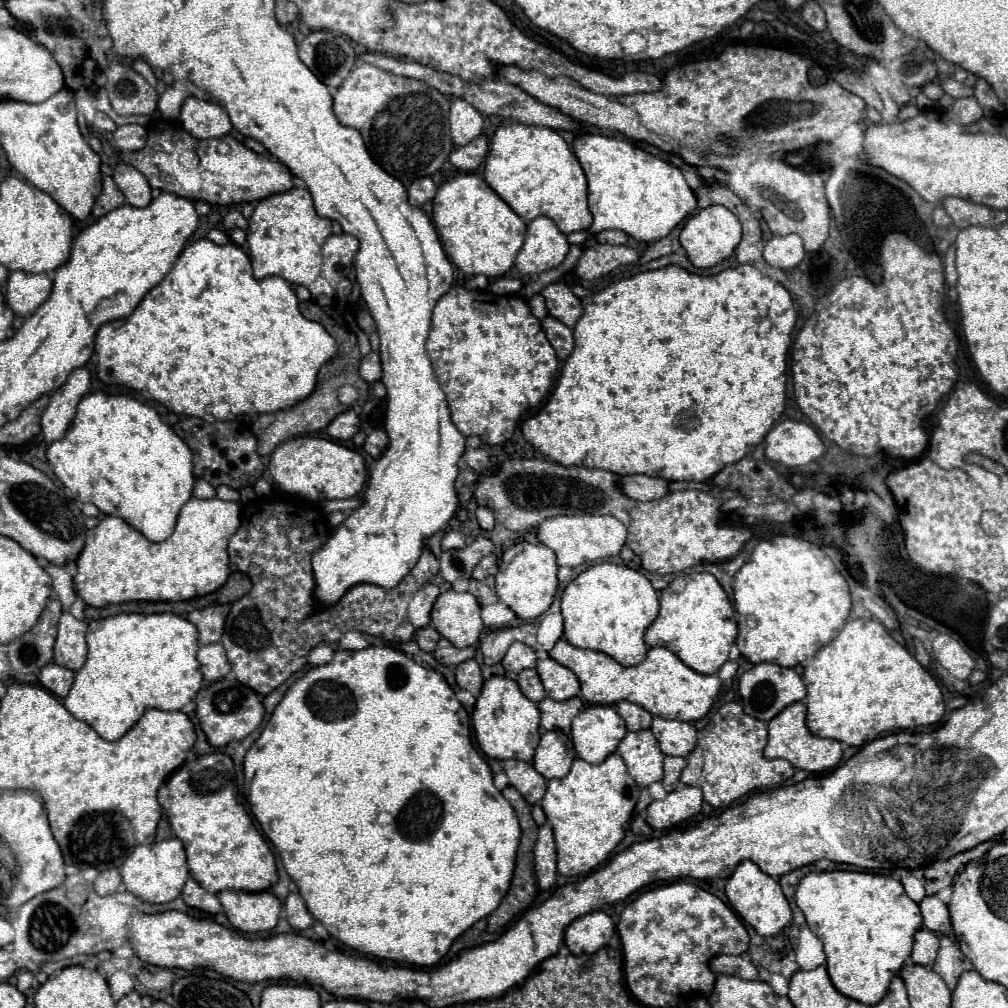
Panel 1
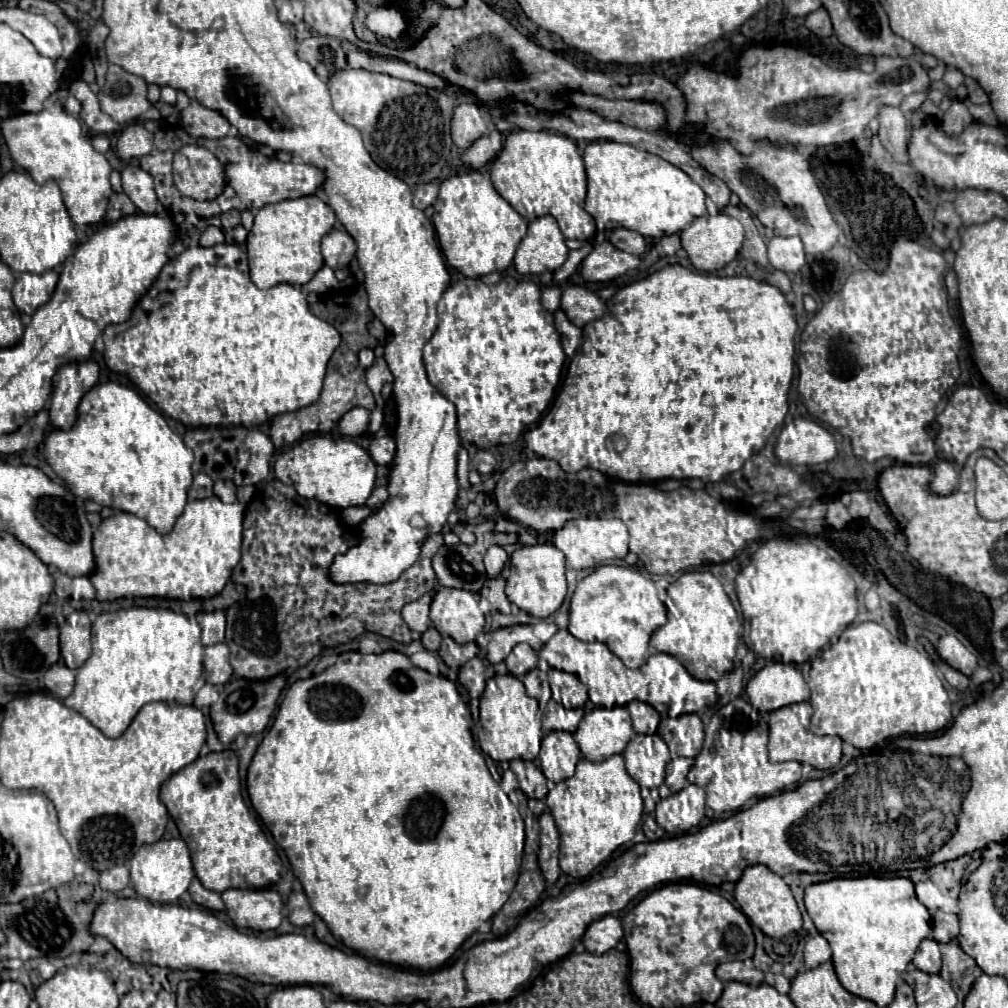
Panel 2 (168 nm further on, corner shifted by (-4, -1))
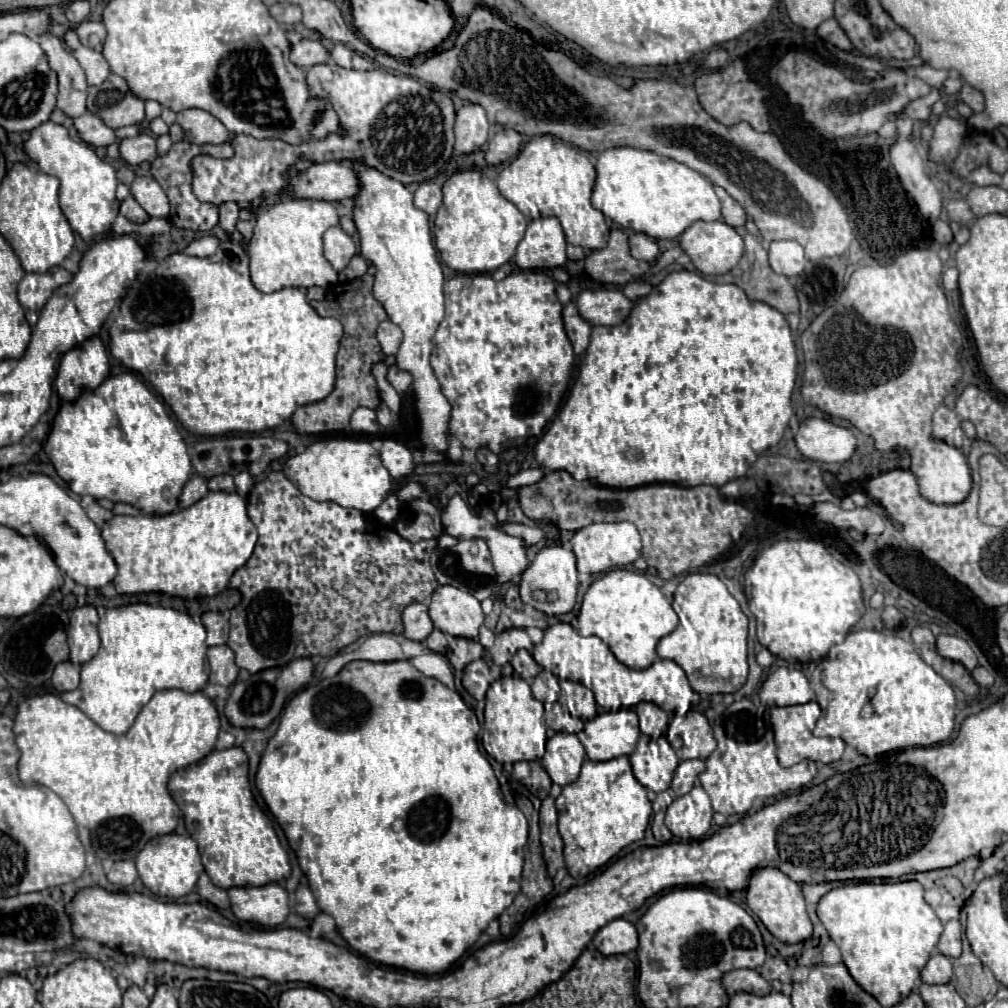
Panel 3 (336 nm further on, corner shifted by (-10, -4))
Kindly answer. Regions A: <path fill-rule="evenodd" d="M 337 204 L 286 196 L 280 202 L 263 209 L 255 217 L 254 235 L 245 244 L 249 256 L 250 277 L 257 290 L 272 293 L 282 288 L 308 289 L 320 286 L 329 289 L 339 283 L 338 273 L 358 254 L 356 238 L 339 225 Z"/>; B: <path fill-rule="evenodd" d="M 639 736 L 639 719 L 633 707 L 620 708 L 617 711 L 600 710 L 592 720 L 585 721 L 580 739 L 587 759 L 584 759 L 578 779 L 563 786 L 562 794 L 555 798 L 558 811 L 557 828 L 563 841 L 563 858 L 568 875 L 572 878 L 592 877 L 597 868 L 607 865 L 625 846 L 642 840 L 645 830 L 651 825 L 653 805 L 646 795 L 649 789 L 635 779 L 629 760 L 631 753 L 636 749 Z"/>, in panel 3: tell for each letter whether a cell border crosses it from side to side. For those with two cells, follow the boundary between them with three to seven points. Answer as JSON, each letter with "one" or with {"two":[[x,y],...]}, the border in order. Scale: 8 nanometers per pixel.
{"A":{"two":[[338,225],[331,226],[322,235],[322,251],[325,259],[339,272]]},"B":{"two":[[629,756],[625,754],[605,760],[587,759]]}}

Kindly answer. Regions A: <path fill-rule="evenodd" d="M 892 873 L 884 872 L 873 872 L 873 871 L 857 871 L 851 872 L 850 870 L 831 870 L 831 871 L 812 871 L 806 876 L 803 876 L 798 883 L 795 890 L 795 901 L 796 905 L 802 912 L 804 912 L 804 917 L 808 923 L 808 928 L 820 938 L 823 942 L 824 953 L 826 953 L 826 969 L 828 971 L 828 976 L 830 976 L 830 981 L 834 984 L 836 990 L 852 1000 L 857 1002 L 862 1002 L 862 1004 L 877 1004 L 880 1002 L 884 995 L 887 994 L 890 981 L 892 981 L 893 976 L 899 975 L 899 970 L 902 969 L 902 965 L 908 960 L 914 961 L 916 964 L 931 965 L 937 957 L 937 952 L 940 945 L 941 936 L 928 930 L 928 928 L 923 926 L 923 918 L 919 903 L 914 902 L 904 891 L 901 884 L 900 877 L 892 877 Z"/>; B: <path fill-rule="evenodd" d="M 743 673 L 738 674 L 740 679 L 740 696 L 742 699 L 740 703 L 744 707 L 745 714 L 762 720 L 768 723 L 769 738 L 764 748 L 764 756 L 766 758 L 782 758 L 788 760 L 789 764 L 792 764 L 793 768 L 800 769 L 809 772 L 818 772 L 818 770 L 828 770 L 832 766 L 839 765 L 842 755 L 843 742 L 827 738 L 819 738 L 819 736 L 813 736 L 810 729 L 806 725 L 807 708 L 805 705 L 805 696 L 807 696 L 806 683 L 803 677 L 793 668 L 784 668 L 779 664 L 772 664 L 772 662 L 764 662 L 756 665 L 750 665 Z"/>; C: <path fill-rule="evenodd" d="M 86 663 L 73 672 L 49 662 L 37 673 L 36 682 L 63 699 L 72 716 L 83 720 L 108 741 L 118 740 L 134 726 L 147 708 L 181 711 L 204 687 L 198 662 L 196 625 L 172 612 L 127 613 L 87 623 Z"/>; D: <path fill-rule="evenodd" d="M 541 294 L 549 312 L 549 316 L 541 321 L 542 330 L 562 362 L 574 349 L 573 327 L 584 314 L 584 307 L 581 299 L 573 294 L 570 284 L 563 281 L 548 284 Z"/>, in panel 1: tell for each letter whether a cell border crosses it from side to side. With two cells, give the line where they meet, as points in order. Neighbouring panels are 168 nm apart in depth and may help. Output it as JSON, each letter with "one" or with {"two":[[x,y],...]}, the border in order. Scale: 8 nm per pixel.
{"A":{"two":[[922,924],[913,933],[913,944],[911,953],[908,956],[909,959]]},"B":{"two":[[803,702],[793,701],[768,723]]},"C":{"two":[[75,672],[71,686],[63,699]]},"D":{"two":[[549,315],[553,315],[572,328]]}}

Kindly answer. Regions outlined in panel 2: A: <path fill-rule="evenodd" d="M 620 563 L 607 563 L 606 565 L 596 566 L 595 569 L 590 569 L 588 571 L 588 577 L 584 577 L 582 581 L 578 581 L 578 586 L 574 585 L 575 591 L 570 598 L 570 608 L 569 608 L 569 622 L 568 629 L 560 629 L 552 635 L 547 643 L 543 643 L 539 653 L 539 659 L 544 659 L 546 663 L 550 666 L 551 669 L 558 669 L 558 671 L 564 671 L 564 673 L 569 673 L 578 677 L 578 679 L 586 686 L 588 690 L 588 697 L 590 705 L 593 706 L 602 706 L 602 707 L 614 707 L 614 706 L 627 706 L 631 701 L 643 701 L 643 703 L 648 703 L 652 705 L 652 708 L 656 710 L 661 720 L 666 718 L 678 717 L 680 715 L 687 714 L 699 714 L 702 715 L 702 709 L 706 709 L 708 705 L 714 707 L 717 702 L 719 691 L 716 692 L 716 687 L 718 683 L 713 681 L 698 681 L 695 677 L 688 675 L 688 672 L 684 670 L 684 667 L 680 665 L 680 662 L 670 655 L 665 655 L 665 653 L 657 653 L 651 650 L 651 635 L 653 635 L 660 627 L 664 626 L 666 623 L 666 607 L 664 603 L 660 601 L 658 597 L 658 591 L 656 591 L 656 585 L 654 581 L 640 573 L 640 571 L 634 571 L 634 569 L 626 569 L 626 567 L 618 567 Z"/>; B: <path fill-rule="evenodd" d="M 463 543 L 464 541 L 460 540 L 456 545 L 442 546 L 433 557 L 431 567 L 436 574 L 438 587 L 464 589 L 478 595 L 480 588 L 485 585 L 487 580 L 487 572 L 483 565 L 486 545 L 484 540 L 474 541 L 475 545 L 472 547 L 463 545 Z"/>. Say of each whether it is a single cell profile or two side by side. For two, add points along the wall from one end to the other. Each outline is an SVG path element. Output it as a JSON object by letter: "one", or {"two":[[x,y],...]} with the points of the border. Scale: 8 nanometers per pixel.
{"A":{"two":[[567,629],[580,640],[602,642],[629,668],[637,668],[643,664],[652,651]]},"B":"one"}

